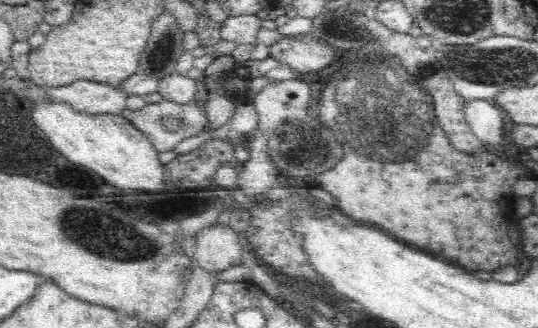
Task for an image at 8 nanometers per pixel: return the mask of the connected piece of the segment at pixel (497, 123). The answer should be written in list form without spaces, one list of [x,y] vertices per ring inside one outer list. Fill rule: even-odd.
[[[484,99],[470,100],[464,113],[471,130],[484,145],[502,145],[504,113],[496,103]]]

